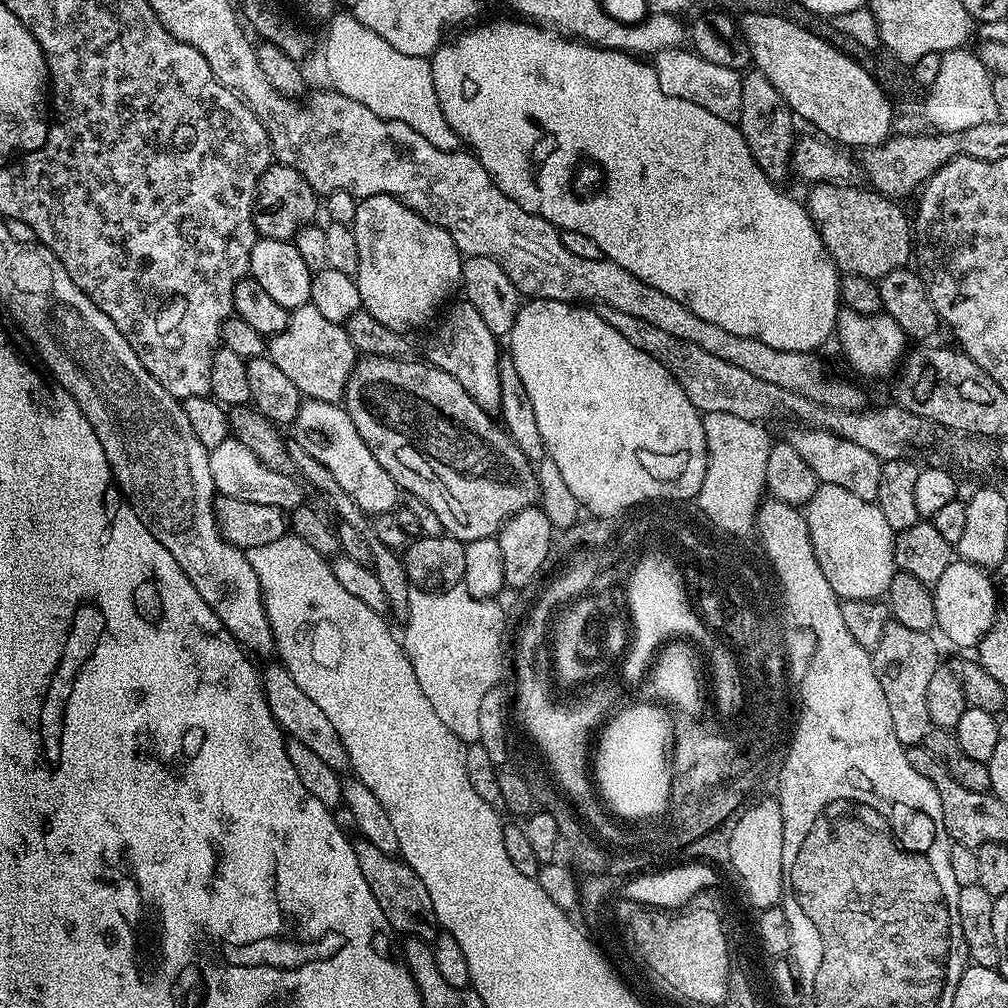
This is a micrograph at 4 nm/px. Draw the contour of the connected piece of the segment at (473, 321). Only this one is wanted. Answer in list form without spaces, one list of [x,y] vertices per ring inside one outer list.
[[[459,302],[444,316],[444,321],[436,328],[432,336],[432,345],[428,348],[427,363],[435,368],[446,370],[450,378],[454,378],[482,406],[489,414],[495,413],[500,406],[500,361],[502,353],[498,345],[498,337],[482,322],[482,314],[474,310],[474,306],[467,302]]]

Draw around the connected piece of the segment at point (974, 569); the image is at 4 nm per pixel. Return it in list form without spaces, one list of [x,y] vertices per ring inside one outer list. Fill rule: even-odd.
[[[956,558],[950,566],[946,566],[942,578],[938,578],[932,588],[936,628],[950,643],[960,648],[975,649],[996,617],[998,584],[988,576],[991,575],[977,564]]]

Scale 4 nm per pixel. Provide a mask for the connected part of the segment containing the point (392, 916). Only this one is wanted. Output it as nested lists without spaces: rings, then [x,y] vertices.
[[[357,839],[355,845],[362,878],[366,878],[370,894],[378,898],[378,906],[382,906],[382,914],[386,914],[394,931],[414,940],[435,941],[442,932],[440,919],[434,914],[434,902],[430,902],[430,890],[422,886],[422,878],[418,878],[412,867],[399,856],[382,854],[382,850],[378,850],[378,846],[373,846],[369,840]]]

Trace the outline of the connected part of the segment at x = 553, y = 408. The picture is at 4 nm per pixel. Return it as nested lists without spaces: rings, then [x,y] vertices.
[[[529,299],[521,303],[518,310],[518,318],[514,322],[510,333],[512,340],[512,352],[510,358],[518,370],[518,378],[522,378],[522,386],[526,386],[526,394],[530,394],[530,403],[534,406],[534,415],[538,421],[538,431],[542,433],[542,442],[547,456],[554,459],[558,466],[558,474],[571,489],[574,498],[578,500],[585,511],[595,510],[598,514],[625,513],[633,506],[639,506],[645,502],[651,502],[654,498],[675,498],[677,494],[693,492],[694,485],[700,484],[700,476],[704,472],[704,466],[708,458],[706,450],[706,434],[704,433],[704,417],[686,398],[686,390],[682,390],[680,383],[650,354],[638,350],[610,322],[600,317],[599,311],[588,306],[577,306],[566,300],[534,300]]]

